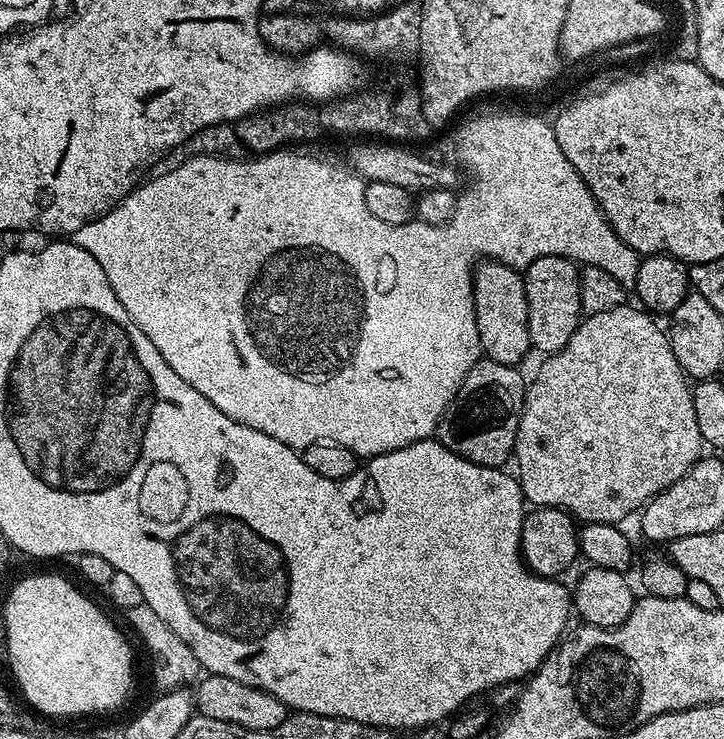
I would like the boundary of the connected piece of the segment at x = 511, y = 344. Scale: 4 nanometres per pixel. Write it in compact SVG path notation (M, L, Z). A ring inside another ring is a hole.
M477 263L472 278L472 293L481 353L494 362L519 365L521 363L519 360L532 348L523 275L505 264Z

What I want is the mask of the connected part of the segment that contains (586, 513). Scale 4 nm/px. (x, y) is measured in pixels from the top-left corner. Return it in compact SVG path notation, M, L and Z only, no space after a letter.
M622 303L617 306L617 308L604 310L601 313L594 313L592 315L585 315L580 321L580 325L574 330L574 334L570 338L570 342L566 342L566 346L560 352L551 353L547 357L548 360L540 369L536 372L536 377L531 377L530 383L527 385L526 391L524 393L524 409L520 415L520 421L518 422L518 434L516 435L516 446L514 449L514 465L516 464L515 471L518 473L518 479L520 481L520 489L524 491L524 499L529 505L539 506L541 508L562 508L566 512L571 512L573 517L577 521L583 522L584 524L614 524L619 525L620 520L624 520L628 515L633 512L633 514L639 513L643 509L644 505L648 503L649 500L653 500L660 492L664 492L668 487L674 485L674 482L678 482L683 475L694 467L697 460L702 456L702 441L700 435L698 434L698 418L694 418L694 402L692 401L692 388L690 387L689 377L684 375L684 372L678 366L678 358L674 358L674 350L672 349L672 341L670 339L669 333L664 332L655 324L653 317L649 315L647 311L641 310L639 307L628 308L627 303Z

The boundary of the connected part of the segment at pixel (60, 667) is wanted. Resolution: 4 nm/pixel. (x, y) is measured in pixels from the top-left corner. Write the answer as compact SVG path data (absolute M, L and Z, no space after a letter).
M28 576L18 581L4 604L4 632L8 635L8 660L12 663L12 676L20 687L19 695L48 716L112 712L132 688L131 646L90 597L83 596L60 576Z

